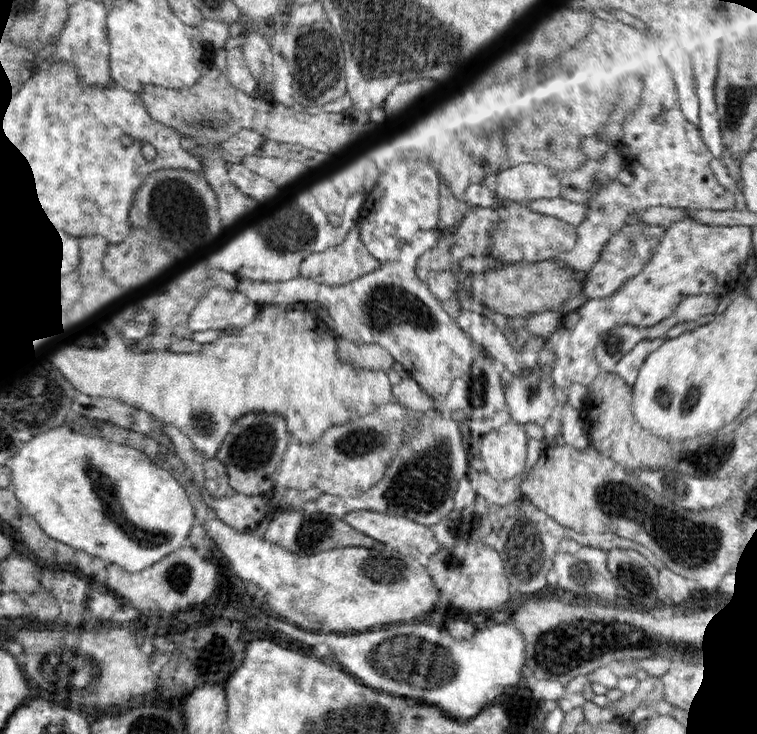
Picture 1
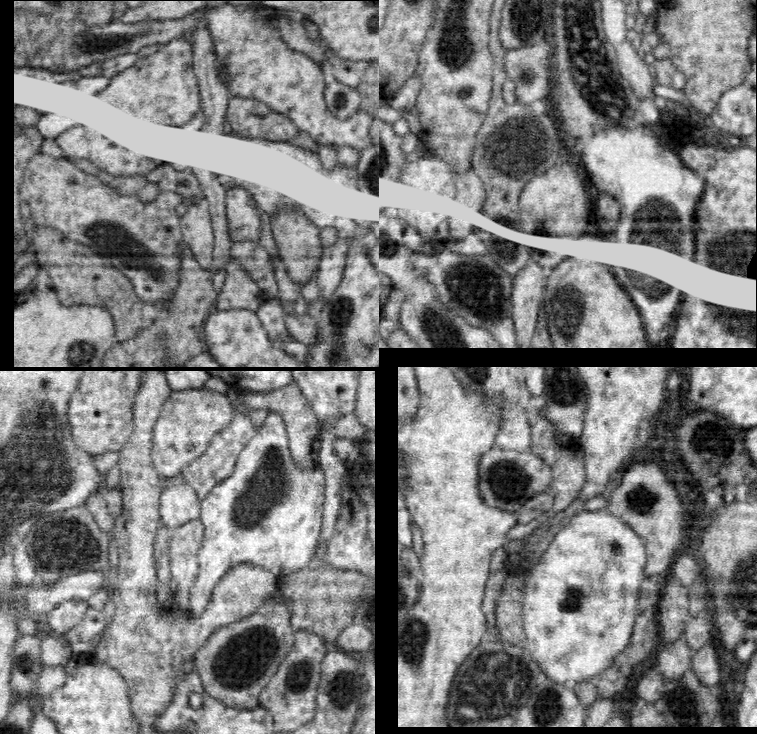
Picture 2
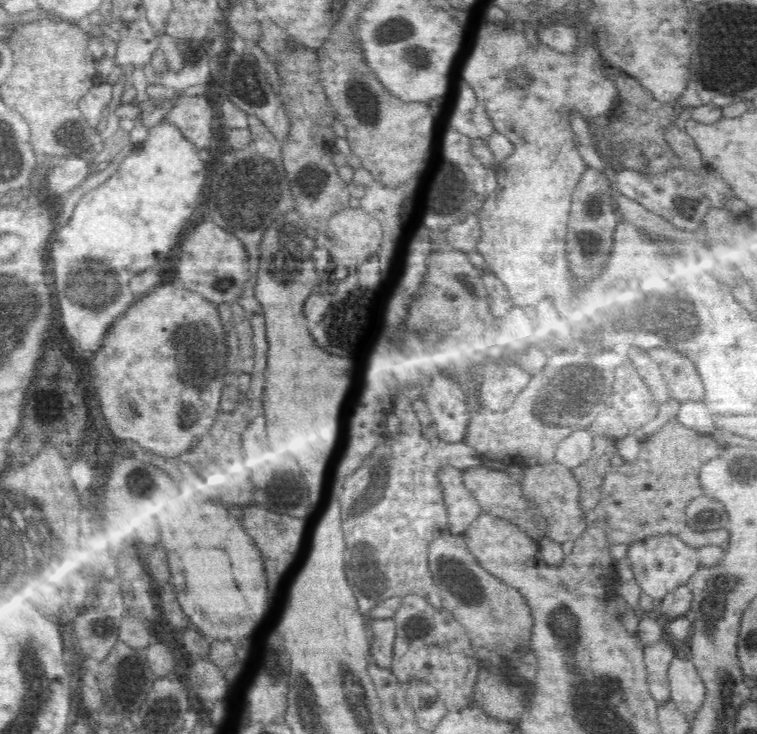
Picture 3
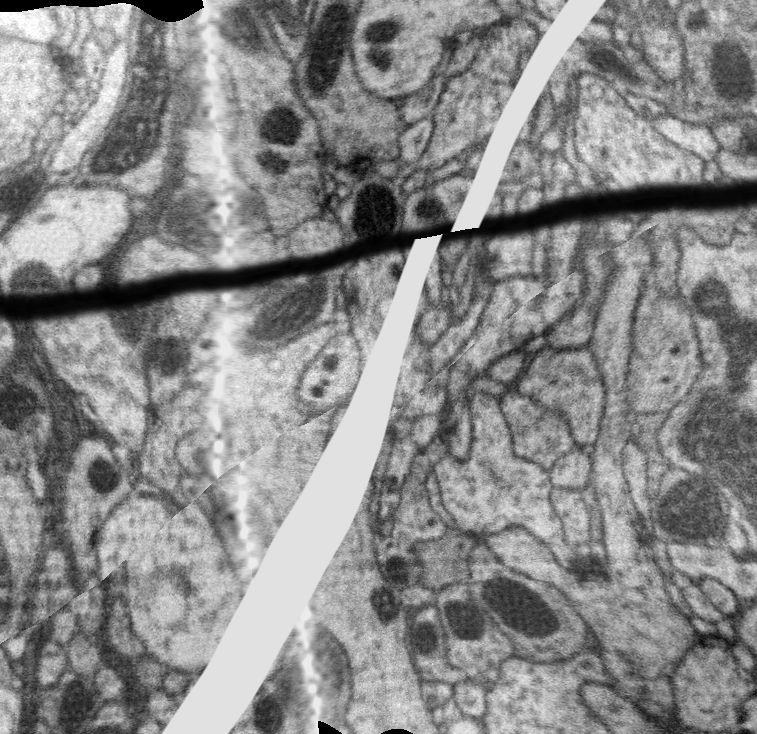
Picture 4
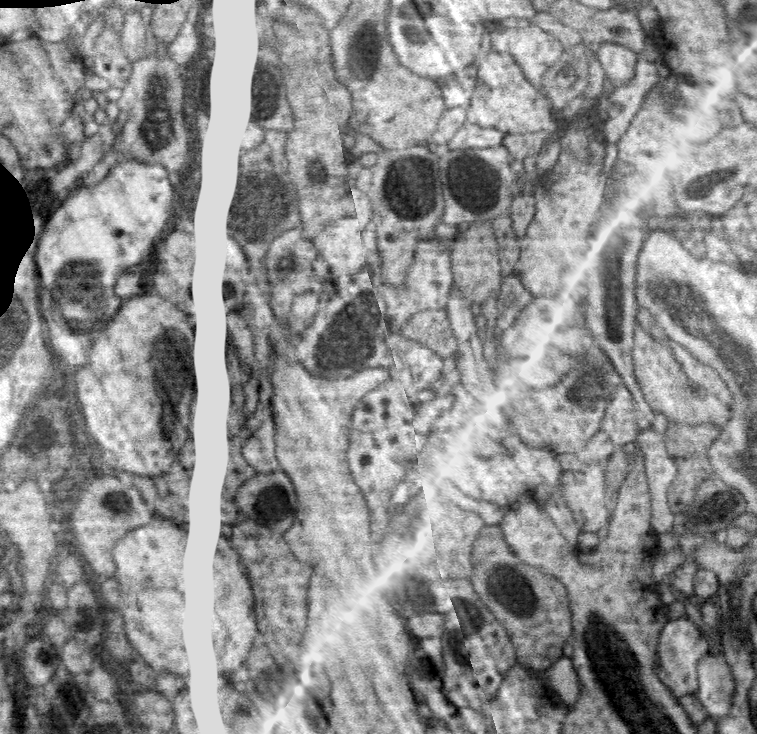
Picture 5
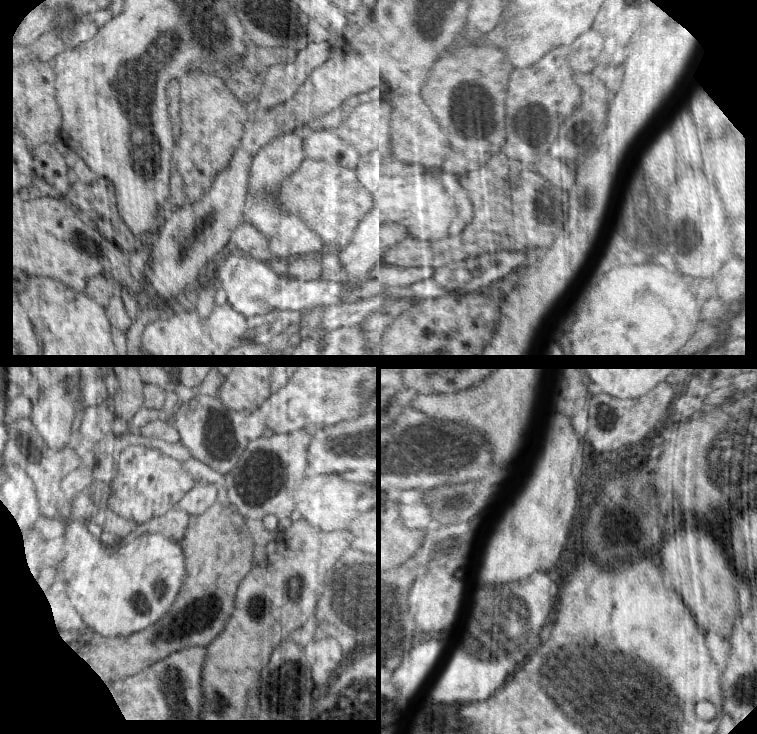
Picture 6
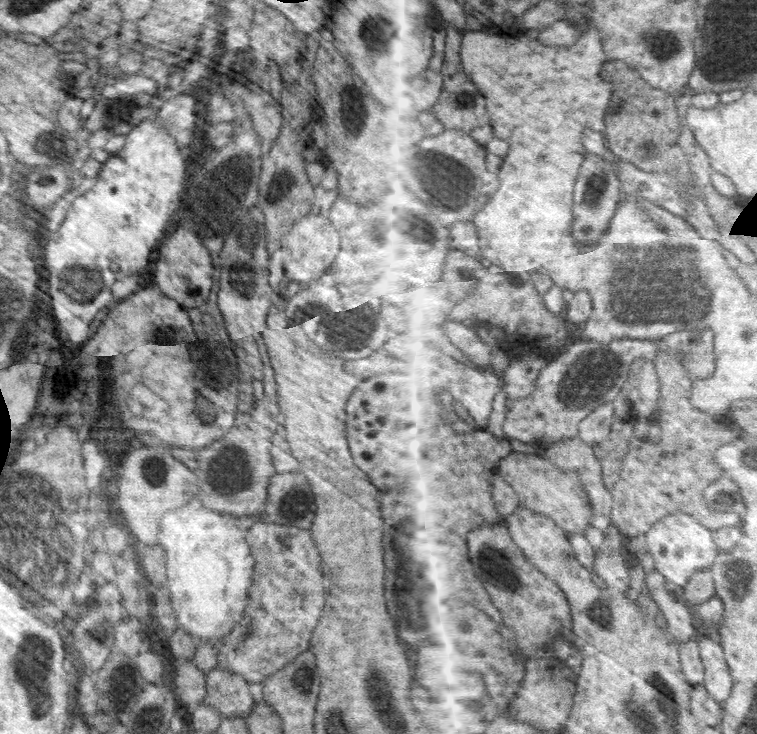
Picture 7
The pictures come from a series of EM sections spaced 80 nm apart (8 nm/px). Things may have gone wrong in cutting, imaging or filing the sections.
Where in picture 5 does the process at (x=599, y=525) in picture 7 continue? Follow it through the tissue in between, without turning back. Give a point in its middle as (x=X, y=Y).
(x=585, y=492)

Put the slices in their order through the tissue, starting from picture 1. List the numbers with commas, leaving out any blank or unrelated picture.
1, 2, 4, 6, 5, 3, 7

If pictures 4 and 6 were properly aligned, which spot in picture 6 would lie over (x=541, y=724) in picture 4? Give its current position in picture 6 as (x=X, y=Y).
(x=546, y=1)

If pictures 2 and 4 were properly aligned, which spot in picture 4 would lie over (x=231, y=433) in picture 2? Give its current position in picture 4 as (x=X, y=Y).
(x=521, y=408)

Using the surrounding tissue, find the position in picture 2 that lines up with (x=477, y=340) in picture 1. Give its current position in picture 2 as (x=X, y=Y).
(x=346, y=261)

